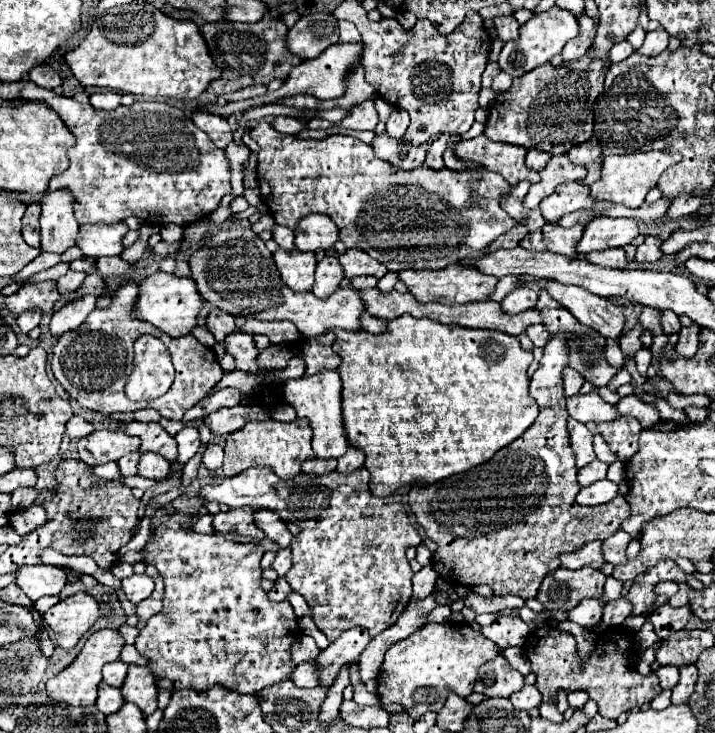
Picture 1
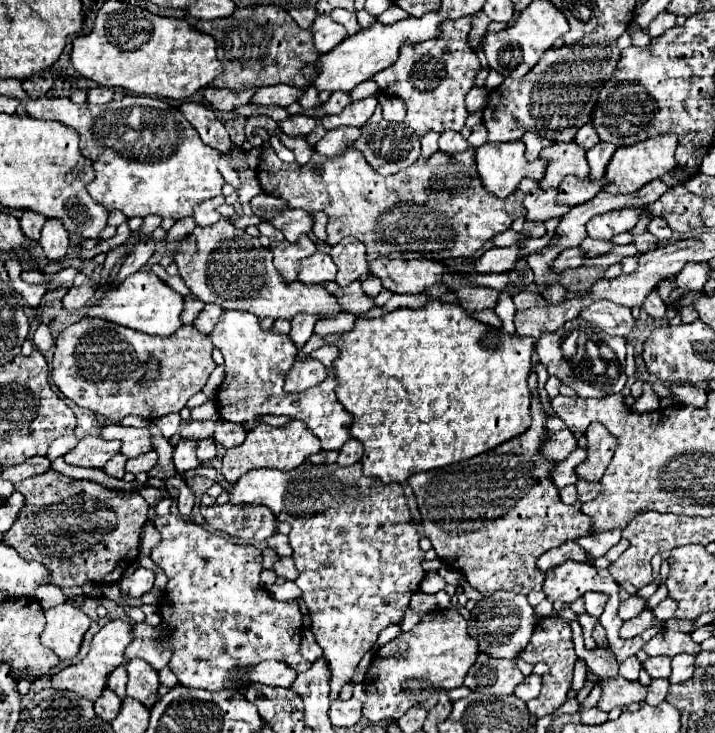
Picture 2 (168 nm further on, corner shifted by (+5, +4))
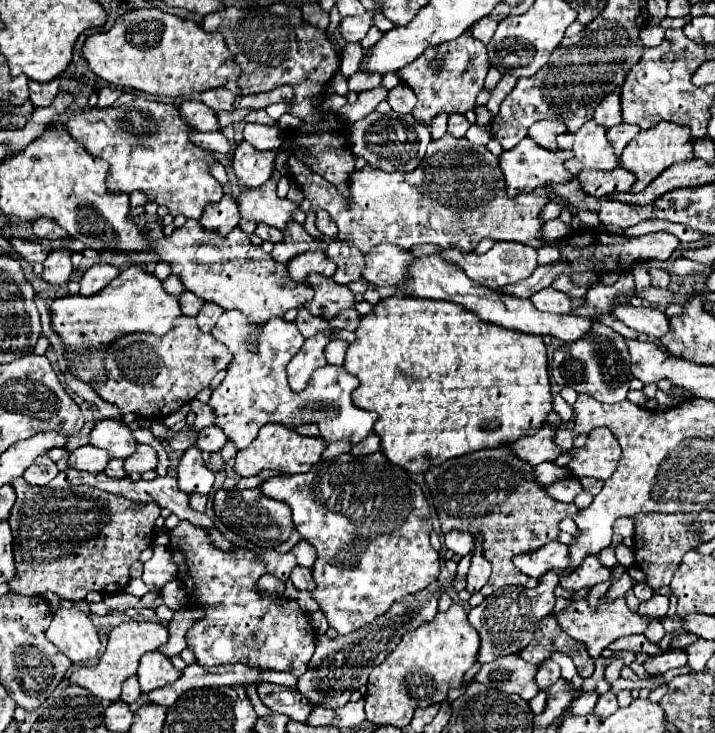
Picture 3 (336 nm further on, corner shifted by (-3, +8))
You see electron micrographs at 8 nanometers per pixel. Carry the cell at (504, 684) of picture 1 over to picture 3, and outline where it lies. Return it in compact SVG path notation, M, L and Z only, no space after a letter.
M510 654L510 656L500 656L488 664L482 664L474 680L486 684L488 688L506 694L518 694L524 700L530 700L540 692L534 680L536 670L538 670L536 664L522 660L518 654Z

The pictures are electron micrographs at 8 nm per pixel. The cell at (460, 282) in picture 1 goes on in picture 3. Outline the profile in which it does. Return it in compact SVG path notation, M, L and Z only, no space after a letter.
M378 244L366 254L366 268L362 276L374 286L396 286L406 278L414 256L400 250L396 244Z

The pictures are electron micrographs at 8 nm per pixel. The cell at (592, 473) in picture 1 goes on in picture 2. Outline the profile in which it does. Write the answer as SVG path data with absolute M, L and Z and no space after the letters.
M578 448L574 454L570 454L570 458L566 458L564 462L558 462L554 468L554 484L558 484L558 488L564 488L568 484L576 484L580 478L576 474L576 468L586 460L586 452L582 448Z

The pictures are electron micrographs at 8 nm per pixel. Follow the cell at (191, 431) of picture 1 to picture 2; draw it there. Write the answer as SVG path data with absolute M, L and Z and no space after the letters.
M180 438L176 442L176 446L174 446L174 464L180 472L200 466L200 462L196 458L196 442L194 440Z

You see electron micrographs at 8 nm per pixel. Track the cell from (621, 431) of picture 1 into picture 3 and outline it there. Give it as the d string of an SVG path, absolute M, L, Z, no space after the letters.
M594 428L588 434L586 444L582 448L572 448L570 454L568 468L578 480L586 476L606 480L612 476L620 460L618 440L614 440L614 434L608 428Z

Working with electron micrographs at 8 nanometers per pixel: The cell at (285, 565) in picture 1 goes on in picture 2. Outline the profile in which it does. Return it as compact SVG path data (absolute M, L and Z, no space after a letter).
M278 558L278 560L274 562L274 572L276 572L278 576L288 578L288 580L296 580L296 576L298 576L292 558Z

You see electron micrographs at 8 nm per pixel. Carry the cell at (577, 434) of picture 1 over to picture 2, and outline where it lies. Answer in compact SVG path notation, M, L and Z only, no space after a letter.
M560 416L548 418L548 430L552 432L552 438L544 444L544 456L556 462L566 460L574 452L574 448L578 448L574 432L562 422Z

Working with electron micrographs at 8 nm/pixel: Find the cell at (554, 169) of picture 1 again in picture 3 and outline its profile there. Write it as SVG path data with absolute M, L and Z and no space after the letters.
M588 120L576 132L566 132L558 136L560 150L572 150L574 158L566 162L570 172L578 174L582 168L594 170L614 170L620 160L614 154L612 144L606 138L606 128Z

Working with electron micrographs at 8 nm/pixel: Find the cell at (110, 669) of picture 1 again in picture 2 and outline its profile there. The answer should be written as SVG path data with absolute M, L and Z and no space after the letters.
M120 664L118 668L114 668L114 672L110 672L108 676L108 688L114 690L120 698L124 698L124 688L126 688L126 664Z

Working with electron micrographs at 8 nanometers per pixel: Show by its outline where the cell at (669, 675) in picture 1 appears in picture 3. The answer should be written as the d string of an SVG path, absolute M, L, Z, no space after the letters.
M666 650L666 652L662 652L658 656L652 656L650 660L646 660L644 668L650 674L664 674L670 668L686 666L686 662L688 662L688 656L686 656L684 650Z

